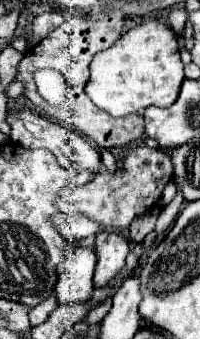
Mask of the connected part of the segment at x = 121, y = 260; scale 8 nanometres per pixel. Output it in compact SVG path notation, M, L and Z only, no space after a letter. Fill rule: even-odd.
M98 232L96 234L96 272L94 272L94 284L102 286L112 276L124 268L126 256L130 254L128 240L122 234L116 232Z

